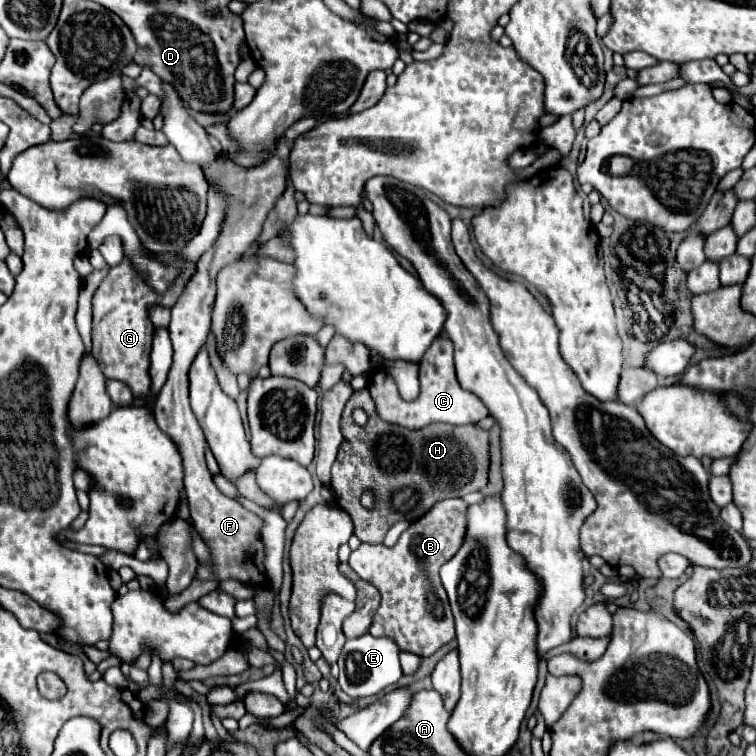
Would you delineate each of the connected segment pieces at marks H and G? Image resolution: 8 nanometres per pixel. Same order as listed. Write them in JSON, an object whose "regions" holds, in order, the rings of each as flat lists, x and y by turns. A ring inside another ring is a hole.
{"regions":[[[368,389,354,391,350,397,344,415,342,415,342,433,344,443,338,451,336,463,332,467,332,491,336,503,352,517,354,535,364,543,382,543,386,531,396,521,416,521,428,513,428,509,450,497,464,497,472,491,480,491,488,485,488,469,490,469,490,451,488,451,488,431,476,425,448,425,448,423,432,423,424,429,404,429,392,423,386,423,378,417,376,405,368,393],[354,409,364,409,368,413,368,423,360,427,352,419],[364,489,372,489,376,493,376,509,368,511,360,505,360,495]],[[124,257,122,263,110,267,106,279,100,283,98,291,92,297,92,355,98,359,102,373,108,379,116,379,132,387,136,397,144,397,150,387,150,347,154,325,150,321,150,307,160,305,158,301,166,301,166,307,174,307,180,291,188,285,188,279,196,271,196,263,184,261,182,273,174,279,166,293,156,293,132,267,132,263]]]}

